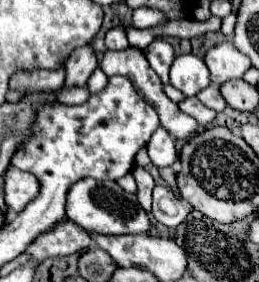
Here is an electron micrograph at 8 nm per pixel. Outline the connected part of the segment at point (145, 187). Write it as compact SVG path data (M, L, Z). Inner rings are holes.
M135 166L131 174L135 176L135 182L137 182L137 198L139 198L139 204L141 204L147 212L151 212L151 192L153 192L153 188L155 188L153 176L151 176L143 166Z

